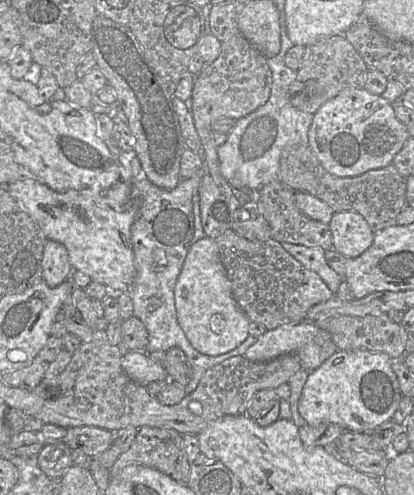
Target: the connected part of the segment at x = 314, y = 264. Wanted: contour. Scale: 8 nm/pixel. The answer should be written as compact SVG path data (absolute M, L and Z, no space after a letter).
M282 242L281 245L305 268L317 273L334 295L337 293L344 278L328 265L325 258L325 250L321 247L307 247L288 242Z

